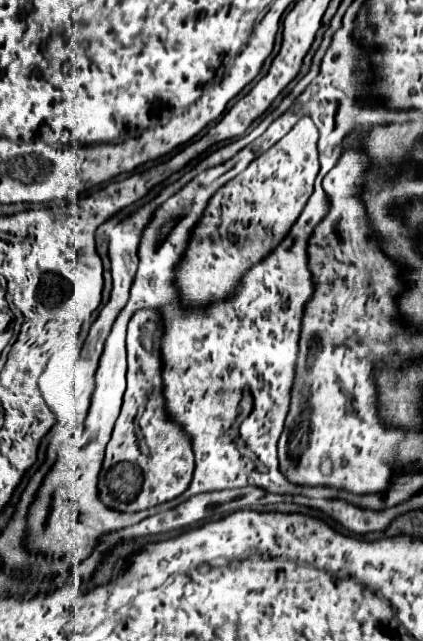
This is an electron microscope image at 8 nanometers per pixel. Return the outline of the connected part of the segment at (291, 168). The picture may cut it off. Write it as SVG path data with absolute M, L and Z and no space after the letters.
M310 117L298 119L298 123L290 129L286 137L282 137L274 147L270 147L266 153L262 153L258 159L254 159L246 171L236 175L232 181L228 181L206 207L200 225L194 229L190 247L182 261L180 281L178 287L182 289L182 301L186 305L194 303L210 303L210 299L222 299L230 287L242 277L242 271L250 267L250 263L256 263L262 259L262 255L268 255L284 237L286 231L290 231L294 219L302 213L308 197L312 195L312 185L318 175L318 151L316 151L316 139L318 129L312 123Z

